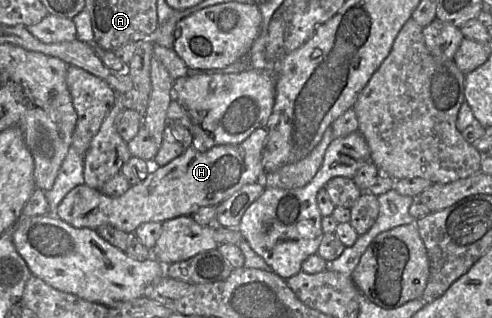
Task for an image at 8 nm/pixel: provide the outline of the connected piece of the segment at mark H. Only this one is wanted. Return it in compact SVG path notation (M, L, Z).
M258 128L239 144L217 145L205 152L199 152L191 145L182 155L159 167L155 173L148 174L143 182L131 186L118 198L108 197L84 184L76 186L63 198L54 215L75 228L96 230L100 226L110 225L128 234L134 234L137 227L143 223L163 223L179 216L191 216L202 207L216 207L244 185L259 183L265 186L266 173L261 159L267 135L266 128Z

